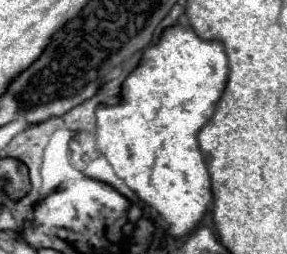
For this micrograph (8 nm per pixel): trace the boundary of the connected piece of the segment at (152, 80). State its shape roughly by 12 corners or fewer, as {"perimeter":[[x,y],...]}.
{"perimeter":[[165,28],[97,106],[95,150],[167,222],[211,202],[197,134],[227,56]]}

